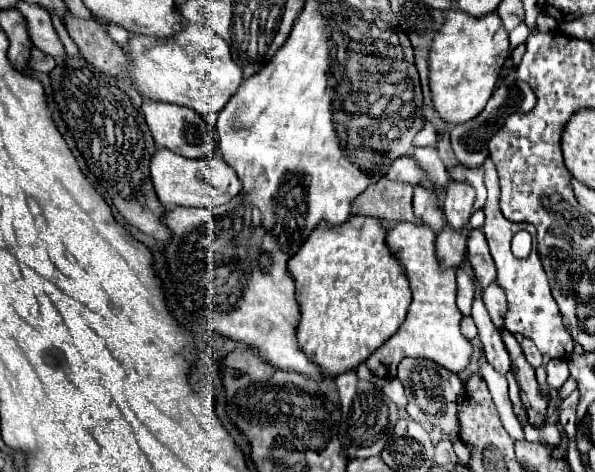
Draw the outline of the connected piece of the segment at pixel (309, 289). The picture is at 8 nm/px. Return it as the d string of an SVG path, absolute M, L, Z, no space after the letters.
M350 216L342 226L318 226L302 248L288 260L288 270L296 282L300 302L300 324L296 330L298 344L310 362L322 368L326 376L338 376L356 368L376 348L380 348L404 322L412 302L410 284L404 266L386 244L386 228L376 218Z

